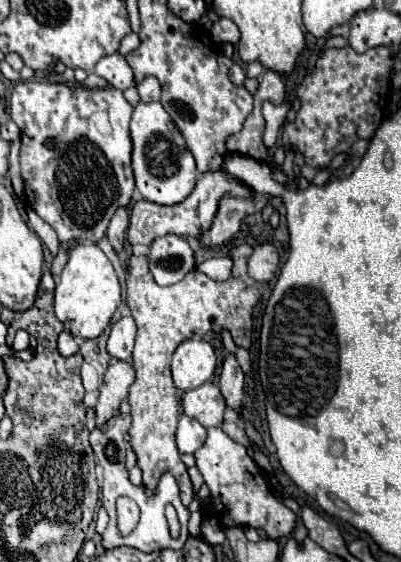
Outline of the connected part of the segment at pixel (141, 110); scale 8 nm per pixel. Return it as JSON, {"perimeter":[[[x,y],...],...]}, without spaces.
{"perimeter":[[[139,102],[133,108],[131,118],[131,138],[133,138],[133,172],[137,190],[145,200],[155,204],[179,204],[183,202],[197,182],[197,168],[191,150],[187,148],[179,128],[161,106],[161,102]]]}

